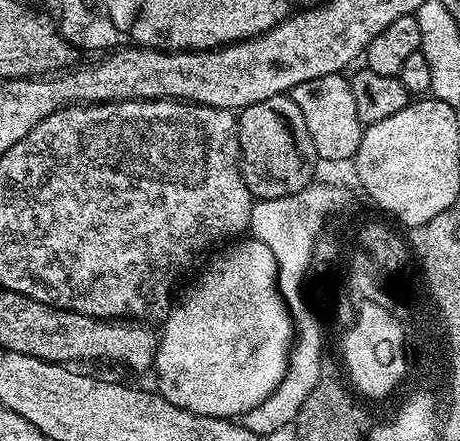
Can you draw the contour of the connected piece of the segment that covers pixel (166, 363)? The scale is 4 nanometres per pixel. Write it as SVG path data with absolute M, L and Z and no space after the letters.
M243 238L236 244L239 244L236 248L208 262L207 269L188 286L183 297L178 297L161 324L153 369L153 376L159 379L157 391L173 406L198 416L242 418L249 410L261 406L287 377L287 362L297 335L291 311L279 293L279 263L273 250L254 238Z

